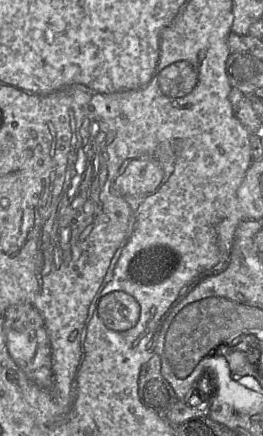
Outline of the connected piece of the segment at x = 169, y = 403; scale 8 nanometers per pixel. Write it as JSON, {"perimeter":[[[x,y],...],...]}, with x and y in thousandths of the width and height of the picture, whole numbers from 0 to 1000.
{"perimeter":[[[593,810],[536,842],[525,906],[544,929],[620,956],[677,920],[654,885],[612,858],[612,823]]]}

